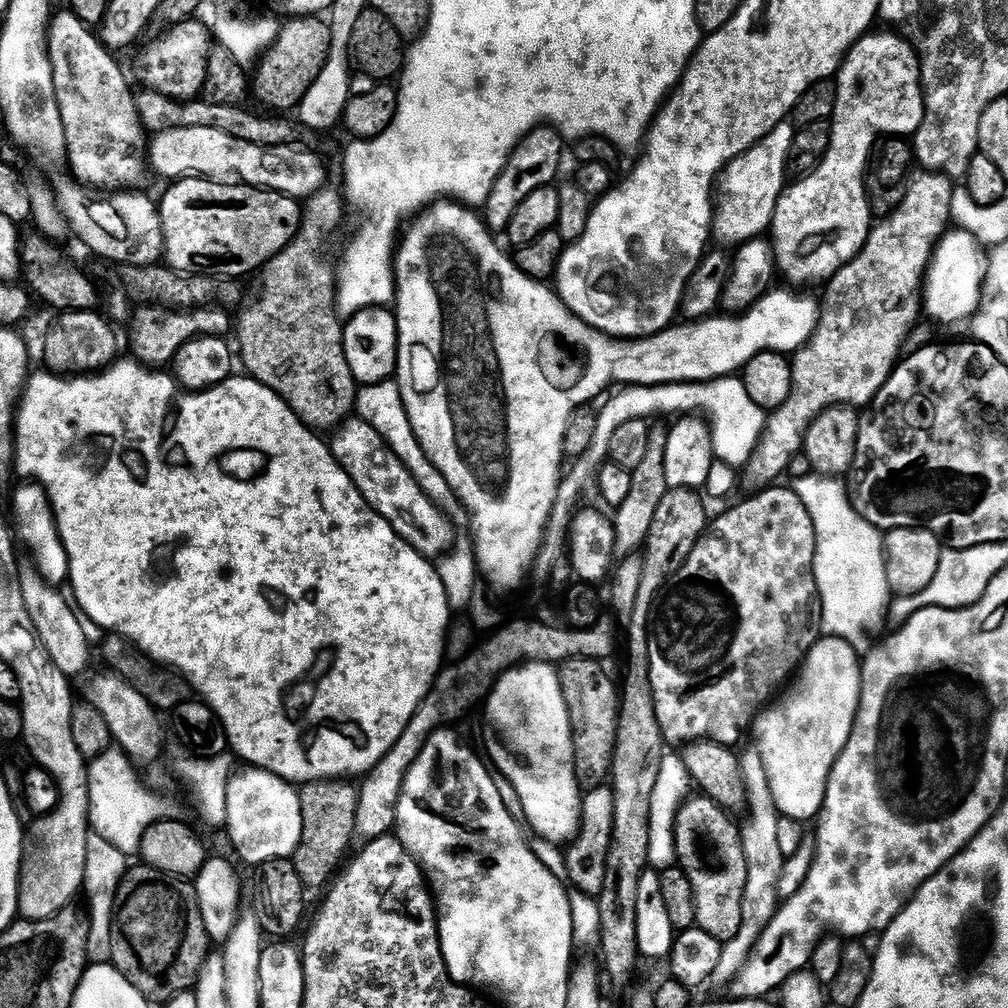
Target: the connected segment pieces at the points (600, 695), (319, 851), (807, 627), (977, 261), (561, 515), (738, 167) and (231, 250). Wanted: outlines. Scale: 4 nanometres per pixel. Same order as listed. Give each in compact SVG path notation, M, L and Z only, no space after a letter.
M579 656L564 661L558 668L562 698L566 698L570 714L576 779L588 790L601 787L609 779L616 749L616 725L620 722L622 692L604 667L601 661Z
M329 778L314 780L303 785L299 789L299 794L302 806L302 838L298 842L296 853L290 859L298 870L298 878L302 878L305 889L320 887L323 889L349 855L348 847L356 836L356 815L360 793L357 785L347 779Z
M791 487L768 488L765 492L760 492L757 496L752 496L749 500L734 505L729 512L724 512L717 520L715 517L711 521L710 527L705 531L702 539L694 546L688 561L680 567L675 576L671 577L670 587L659 605L658 619L655 621L652 632L650 686L654 694L654 710L660 728L664 732L665 741L690 742L694 739L705 739L713 740L719 744L736 746L740 740L740 735L744 732L744 727L747 724L749 727L760 715L765 705L773 699L771 696L776 691L779 693L793 679L794 673L808 657L808 652L822 636L821 629L818 627L820 595L814 574L815 557L816 531L814 530L814 522L806 510L806 506L800 500L800 495Z
M952 230L936 245L932 263L928 265L926 283L922 289L922 308L940 324L971 321L980 312L986 296L989 257L980 241L969 232Z
M708 384L695 385L656 385L652 388L641 388L639 386L628 388L624 393L612 397L597 415L598 429L594 434L594 442L586 453L575 459L572 470L561 479L559 494L556 495L555 506L552 508L551 518L545 531L549 531L557 527L567 533L571 527L571 517L574 510L572 506L583 492L586 484L590 484L595 476L599 473L599 468L607 461L609 457L610 441L614 436L614 431L618 430L623 423L633 419L648 418L650 414L688 414L695 408L703 410L708 404L708 400L712 400L712 396L708 396L708 392L712 392Z
M795 123L779 124L766 134L753 148L747 148L742 155L731 161L722 174L724 197L719 197L718 213L714 218L714 236L728 244L743 245L763 237L773 225L775 208L786 189L784 179L790 176L788 156L792 143L796 141L798 128Z
M181 178L169 188L172 189L164 197L159 197L158 207L164 235L163 259L167 267L176 272L217 278L259 273L294 239L300 229L301 201L282 192L254 188L243 182L221 182L216 178Z

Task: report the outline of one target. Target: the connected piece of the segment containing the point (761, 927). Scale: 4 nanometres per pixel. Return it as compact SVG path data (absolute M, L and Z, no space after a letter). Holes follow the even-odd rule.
M746 808L746 822L743 821L740 829L742 846L746 854L746 894L742 898L742 926L738 926L738 934L735 938L725 943L725 955L719 959L718 966L715 968L717 979L724 978L724 981L728 982L740 972L760 935L778 914L778 903L782 898L780 879L786 859L782 854L782 849L778 847L780 817L779 812L775 816L756 816L756 808ZM756 848L776 848L776 852L764 852L764 864L760 864L760 868L756 868L756 864L752 864L752 852L756 852Z

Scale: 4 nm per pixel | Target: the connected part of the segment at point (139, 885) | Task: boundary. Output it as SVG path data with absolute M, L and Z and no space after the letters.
M139 867L125 871L116 891L116 906L110 921L110 963L145 1000L167 1002L179 992L197 987L210 953L210 939L199 912L195 887L187 879Z

